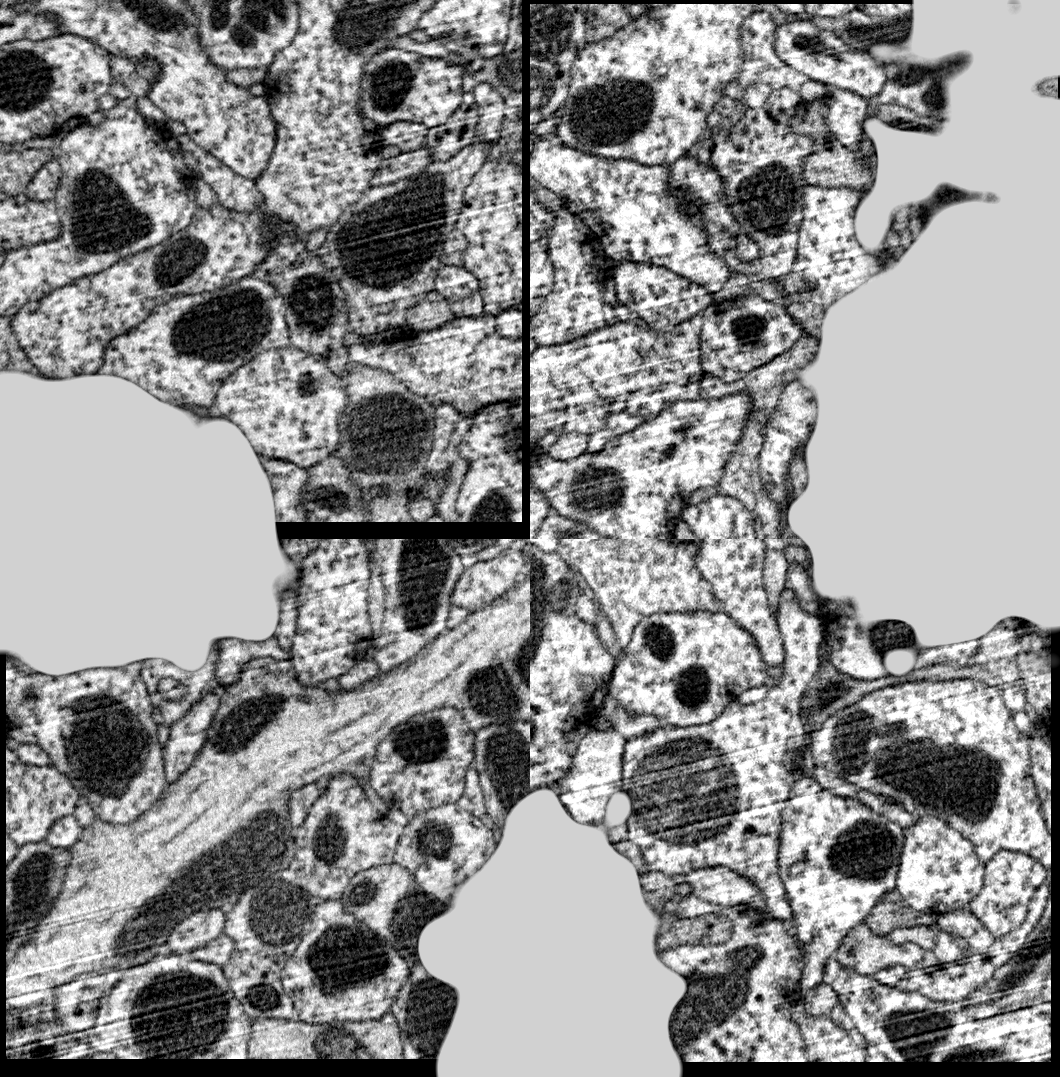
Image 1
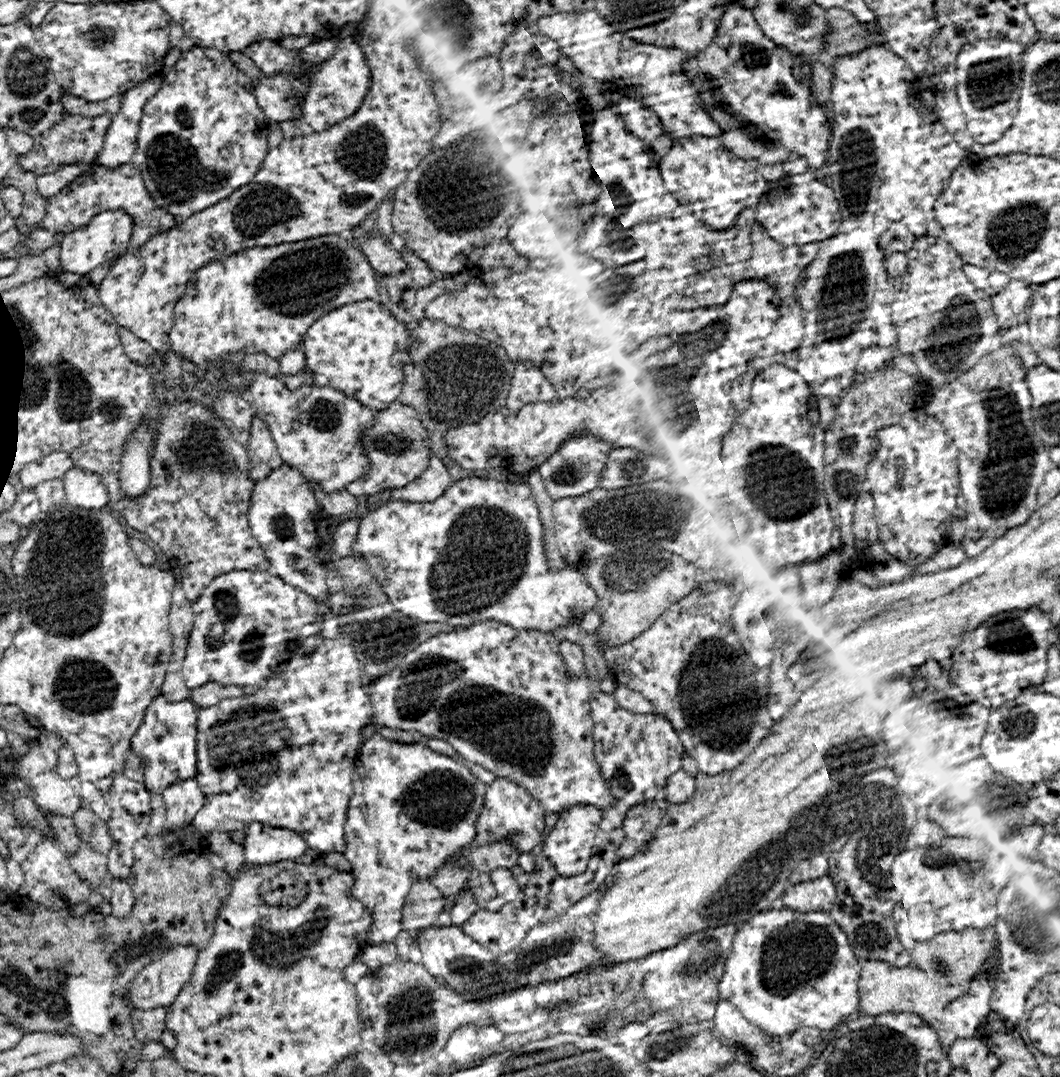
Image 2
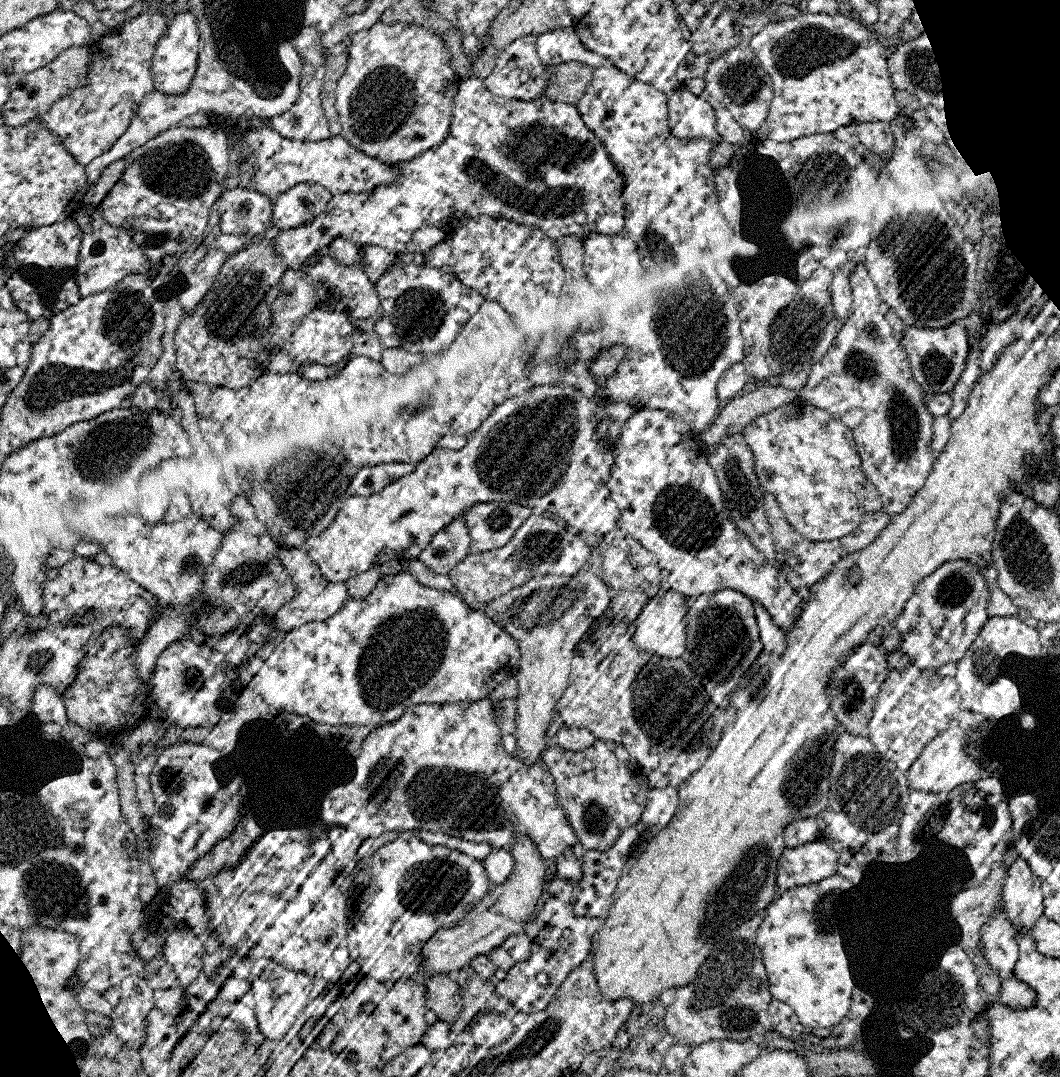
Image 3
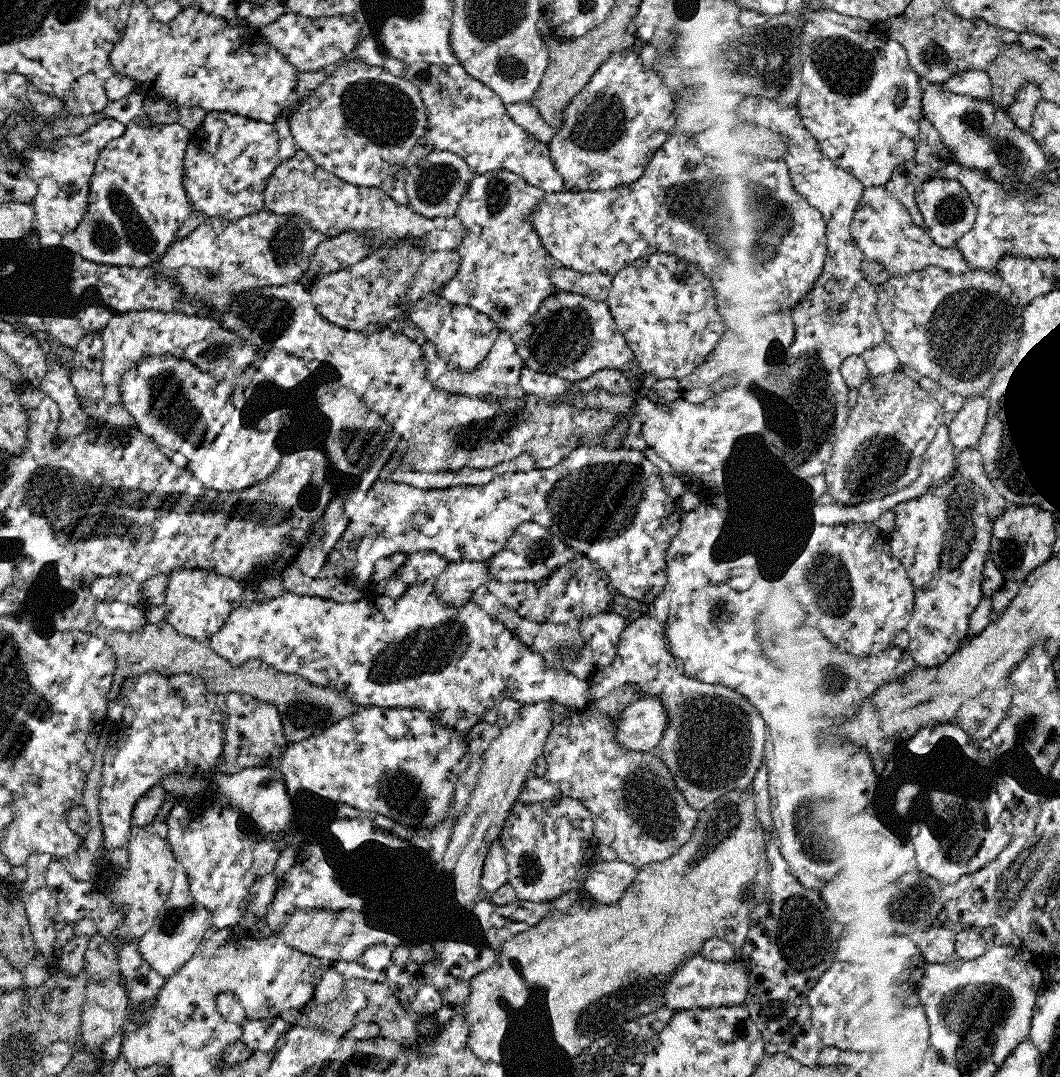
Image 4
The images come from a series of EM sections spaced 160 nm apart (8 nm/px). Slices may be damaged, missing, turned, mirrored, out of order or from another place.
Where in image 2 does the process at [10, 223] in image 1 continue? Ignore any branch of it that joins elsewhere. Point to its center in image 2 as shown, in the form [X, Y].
[101, 189]

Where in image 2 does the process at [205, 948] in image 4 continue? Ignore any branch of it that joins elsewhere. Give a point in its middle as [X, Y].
[268, 1006]

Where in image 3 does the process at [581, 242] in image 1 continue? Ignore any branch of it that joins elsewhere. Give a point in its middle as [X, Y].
[422, 308]

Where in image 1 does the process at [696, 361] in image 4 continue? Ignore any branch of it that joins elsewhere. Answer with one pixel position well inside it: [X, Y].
[662, 298]

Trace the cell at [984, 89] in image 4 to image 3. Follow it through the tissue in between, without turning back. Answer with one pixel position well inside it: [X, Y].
[714, 27]

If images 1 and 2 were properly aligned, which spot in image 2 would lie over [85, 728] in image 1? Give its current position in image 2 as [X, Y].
[692, 674]

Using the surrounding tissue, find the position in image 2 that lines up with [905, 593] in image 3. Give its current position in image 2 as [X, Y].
[962, 628]

